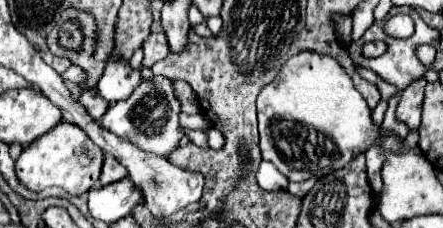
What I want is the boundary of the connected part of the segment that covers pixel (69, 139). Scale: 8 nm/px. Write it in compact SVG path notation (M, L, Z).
M60 121L46 137L38 137L34 145L24 147L22 155L16 161L18 179L32 191L42 191L46 187L62 187L70 195L88 193L100 177L104 153L98 149L82 129L70 125L68 121Z

